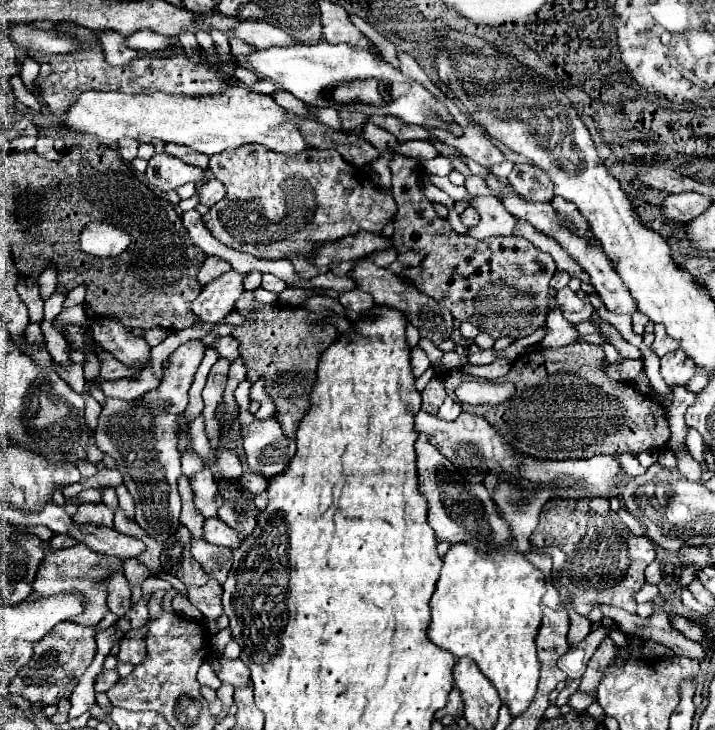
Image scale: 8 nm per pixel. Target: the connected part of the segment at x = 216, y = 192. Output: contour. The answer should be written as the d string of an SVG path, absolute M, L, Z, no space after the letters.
M212 178L208 184L204 184L200 188L200 202L204 206L214 206L216 202L220 202L226 196L226 188L222 182L218 182L216 178Z

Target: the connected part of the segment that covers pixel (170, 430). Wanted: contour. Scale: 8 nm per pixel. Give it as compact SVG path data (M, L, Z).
M190 340L170 354L170 366L158 388L136 400L106 398L98 426L94 432L96 446L110 454L124 476L124 486L136 502L136 522L158 542L166 542L180 526L180 494L176 480L180 476L180 452L176 450L180 416L188 406L188 390L194 374L204 358L206 346L200 340Z

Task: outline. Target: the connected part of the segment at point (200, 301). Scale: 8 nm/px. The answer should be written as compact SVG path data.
M230 270L224 276L212 280L208 286L202 288L200 296L192 302L192 312L204 324L218 324L228 316L234 308L234 302L244 292L242 288L244 274Z

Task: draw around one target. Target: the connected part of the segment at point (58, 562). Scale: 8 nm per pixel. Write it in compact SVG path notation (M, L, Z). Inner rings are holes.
M42 542L42 546L44 546L44 558L42 558L40 568L36 572L30 600L48 598L48 596L54 596L54 594L78 590L84 598L84 612L80 616L70 618L70 622L82 624L82 626L96 626L104 618L104 614L108 612L104 582L108 580L108 576L112 574L114 568L118 570L122 566L122 560L96 554L90 548L86 548L84 544L76 544L72 548L60 548L60 550L52 550L50 542Z

